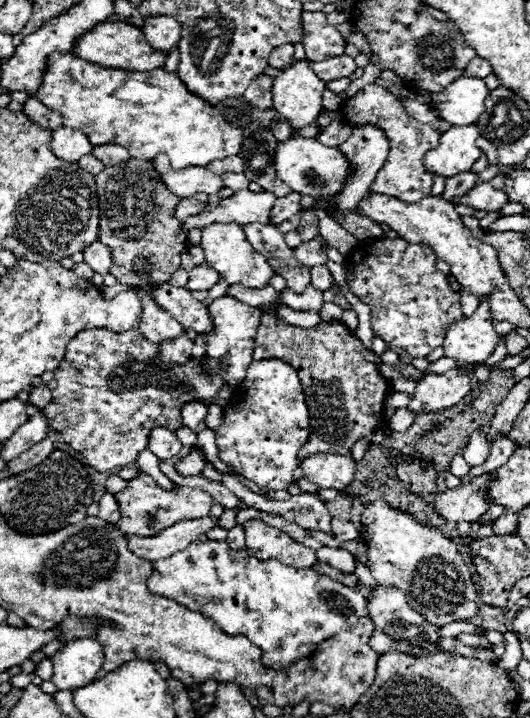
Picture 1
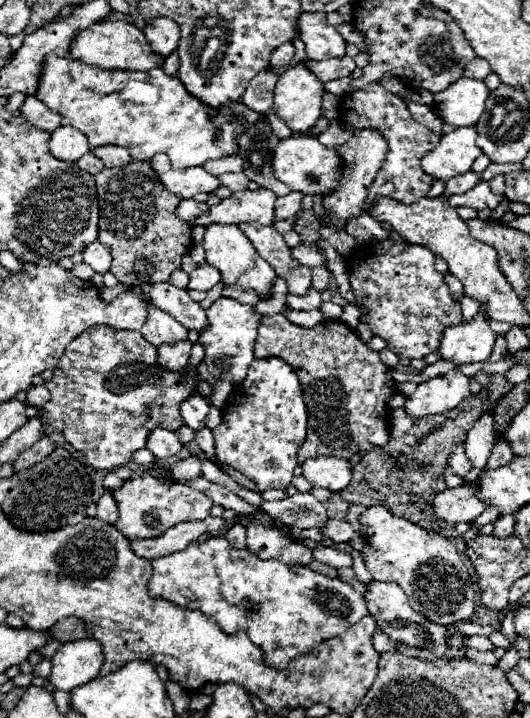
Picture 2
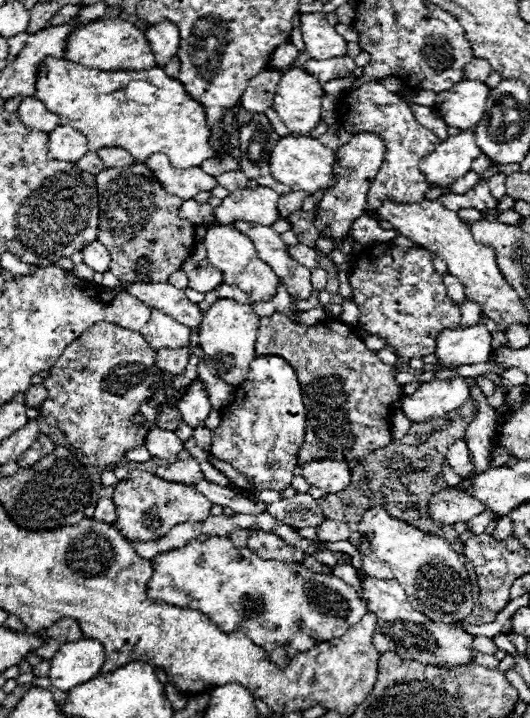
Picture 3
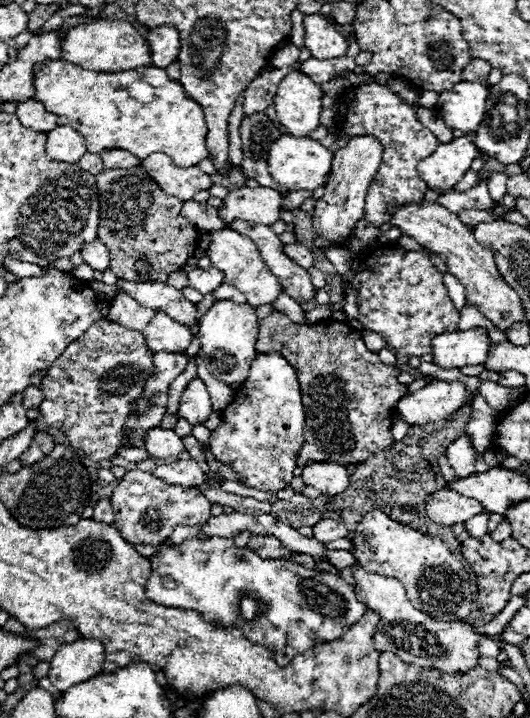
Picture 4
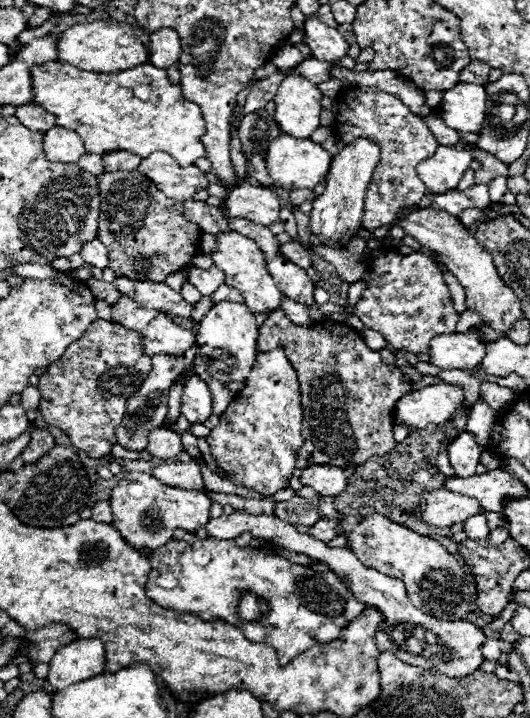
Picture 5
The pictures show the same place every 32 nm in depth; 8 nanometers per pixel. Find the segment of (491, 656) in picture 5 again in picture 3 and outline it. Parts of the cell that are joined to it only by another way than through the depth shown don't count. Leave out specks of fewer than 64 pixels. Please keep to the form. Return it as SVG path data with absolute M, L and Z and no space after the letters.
M477 636L474 639L474 648L482 654L492 654L492 656L498 652L498 646L494 644L494 640L486 638L486 636Z

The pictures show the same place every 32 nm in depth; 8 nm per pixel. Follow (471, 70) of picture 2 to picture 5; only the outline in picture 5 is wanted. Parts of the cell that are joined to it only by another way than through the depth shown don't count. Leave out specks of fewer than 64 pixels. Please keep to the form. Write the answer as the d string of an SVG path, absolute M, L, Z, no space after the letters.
M472 60L464 70L462 70L462 76L458 82L468 82L468 84L488 84L488 72L490 72L490 66L480 62L480 60Z

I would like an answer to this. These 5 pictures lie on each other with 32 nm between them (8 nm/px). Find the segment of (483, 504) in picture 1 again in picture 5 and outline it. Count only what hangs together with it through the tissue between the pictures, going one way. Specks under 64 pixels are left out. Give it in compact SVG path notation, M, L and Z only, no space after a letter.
M444 488L424 492L420 498L420 508L422 520L434 528L450 528L452 524L460 524L468 516L482 512L478 500L446 492Z

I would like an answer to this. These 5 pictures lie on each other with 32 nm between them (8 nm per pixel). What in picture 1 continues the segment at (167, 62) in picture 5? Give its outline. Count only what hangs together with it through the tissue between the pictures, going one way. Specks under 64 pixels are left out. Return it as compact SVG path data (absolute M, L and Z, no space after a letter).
M156 16L156 18L146 18L142 32L148 40L148 44L154 50L160 50L168 54L180 40L180 26L174 18L170 16Z

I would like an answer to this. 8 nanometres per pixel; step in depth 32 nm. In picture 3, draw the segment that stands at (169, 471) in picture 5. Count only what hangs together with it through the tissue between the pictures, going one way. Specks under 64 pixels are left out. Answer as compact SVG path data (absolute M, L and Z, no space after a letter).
M194 458L178 460L168 466L160 466L154 474L162 480L174 480L176 484L178 482L180 484L196 484L196 482L200 482L200 476L204 476L200 470L200 464Z

